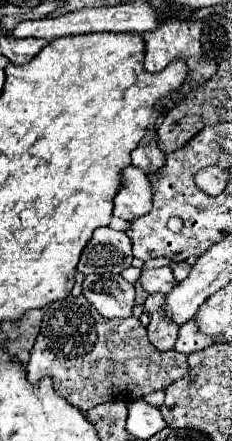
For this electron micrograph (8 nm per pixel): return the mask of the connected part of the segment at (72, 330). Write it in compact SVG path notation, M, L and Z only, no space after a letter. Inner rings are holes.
M68 296L66 300L58 300L44 308L42 328L40 328L40 334L30 352L30 362L26 366L26 378L30 384L38 386L38 382L44 376L52 376L54 390L62 398L70 398L70 404L82 412L86 412L98 404L118 402L118 400L132 402L150 392L164 390L172 382L188 376L188 372L190 372L188 356L180 354L176 350L168 350L168 352L156 350L150 344L146 328L140 324L138 318L132 316L132 318L108 320L108 318L100 316L98 312L94 312L94 308L90 306L90 302L84 296L76 296L76 298Z

